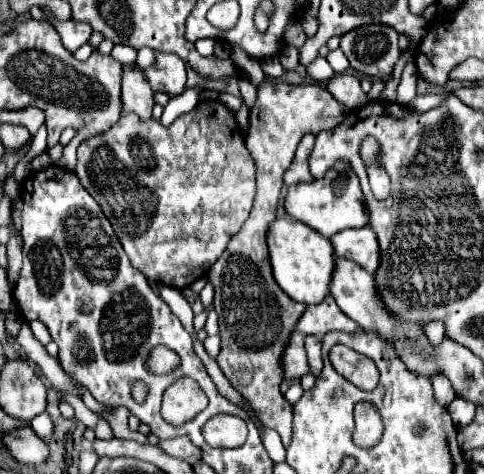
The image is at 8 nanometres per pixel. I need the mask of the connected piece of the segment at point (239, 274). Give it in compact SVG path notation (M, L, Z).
M266 78L258 86L256 104L250 110L250 128L246 148L256 164L256 198L248 220L228 242L224 254L214 262L208 280L214 286L214 310L220 316L222 350L218 366L230 384L252 404L260 422L280 434L284 446L292 434L292 404L282 396L282 350L296 330L298 318L306 306L294 302L274 282L266 246L266 230L276 218L276 206L282 192L282 174L290 166L296 146L304 134L330 130L346 118L346 106L338 104L320 84L292 86Z

